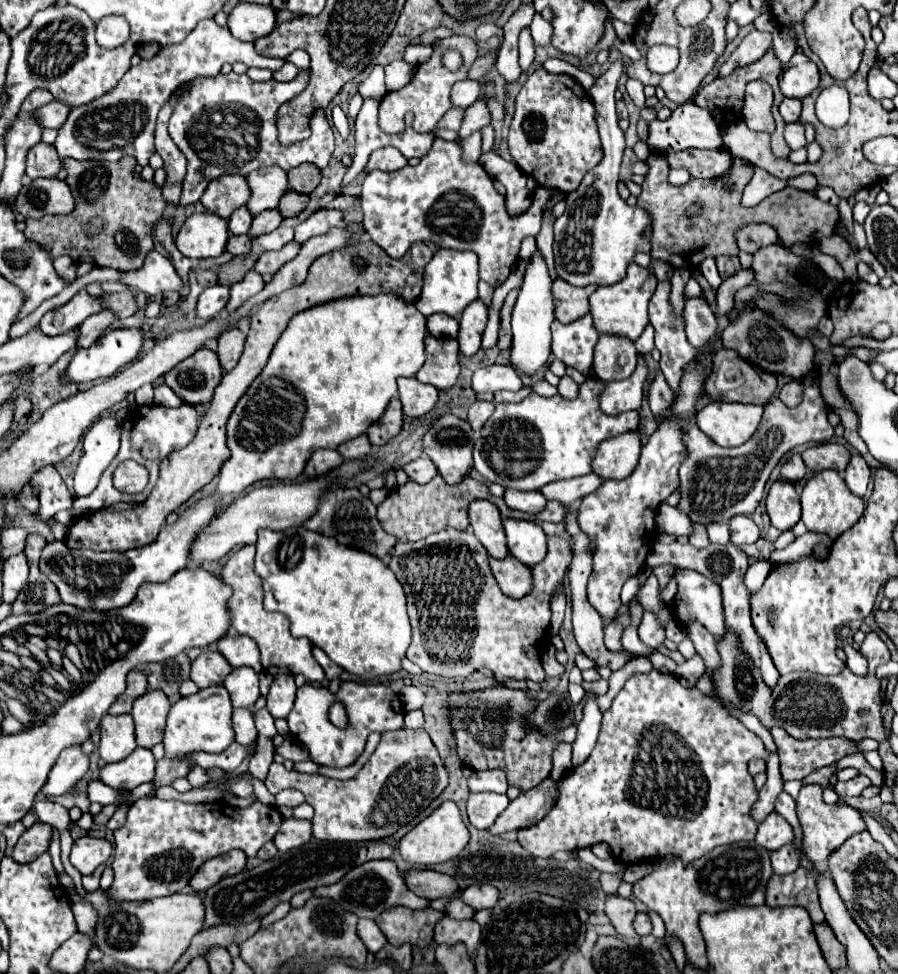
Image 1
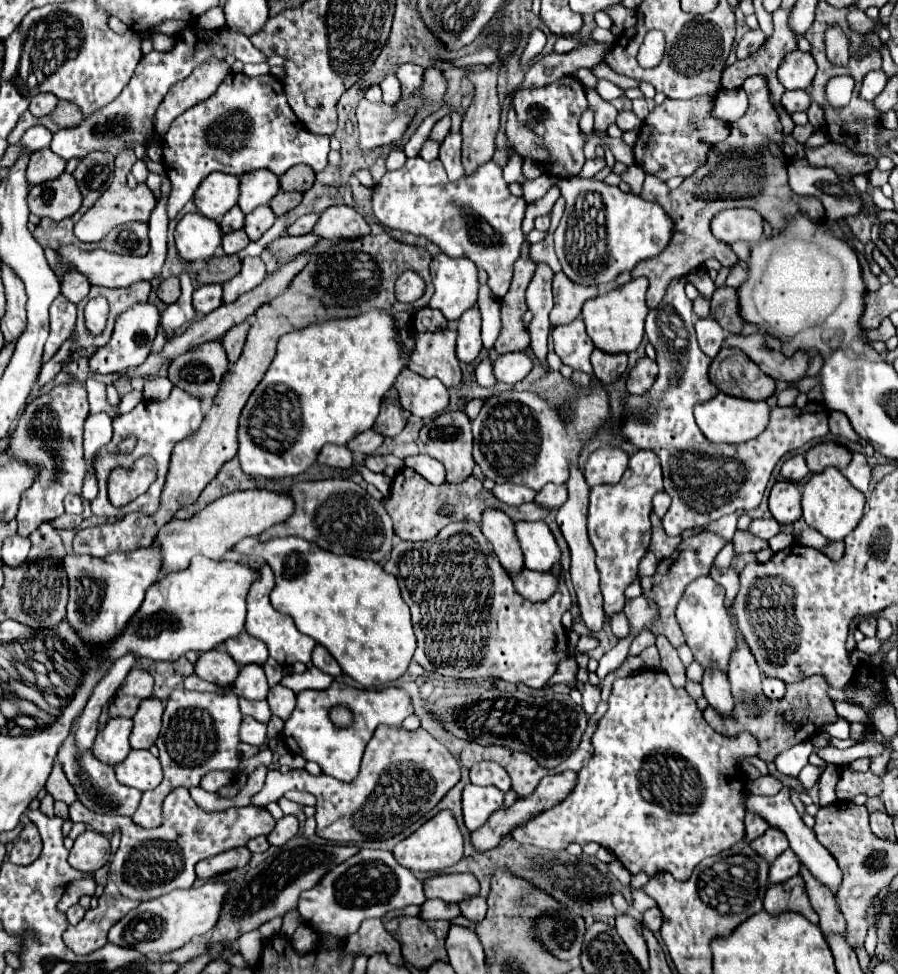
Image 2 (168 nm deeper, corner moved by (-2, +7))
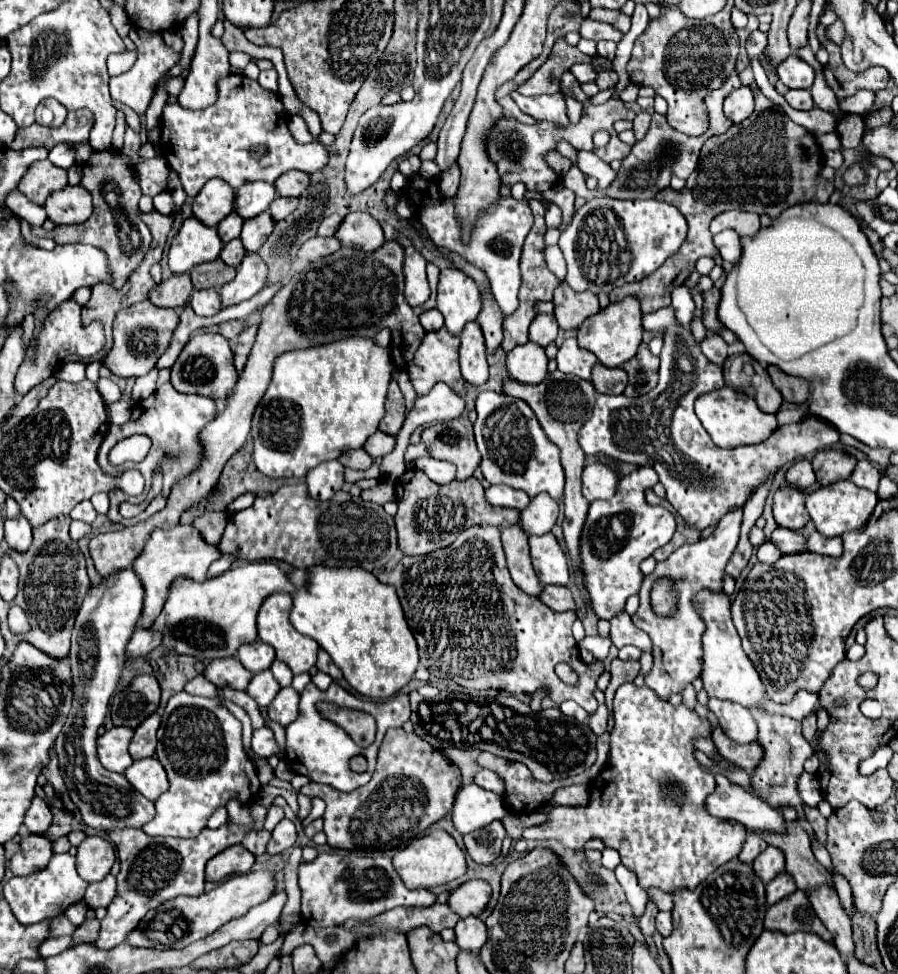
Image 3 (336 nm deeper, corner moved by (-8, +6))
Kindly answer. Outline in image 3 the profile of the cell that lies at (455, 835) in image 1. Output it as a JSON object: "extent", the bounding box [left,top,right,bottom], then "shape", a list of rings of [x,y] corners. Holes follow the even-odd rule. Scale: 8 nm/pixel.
{"extent":[393,830,467,890],"shape":[[[433,830],[431,834],[419,838],[419,840],[413,840],[407,848],[399,850],[393,856],[393,866],[409,890],[419,890],[419,888],[431,890],[435,886],[447,884],[447,882],[463,876],[467,870],[463,850],[455,844],[455,840],[445,830]]]}

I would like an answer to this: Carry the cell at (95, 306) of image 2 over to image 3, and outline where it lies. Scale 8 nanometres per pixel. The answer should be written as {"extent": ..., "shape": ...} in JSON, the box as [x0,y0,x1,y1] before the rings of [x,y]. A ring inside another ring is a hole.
{"extent":[15,300,105,394],"shape":[[[67,300],[63,302],[55,312],[51,312],[45,320],[43,326],[37,334],[37,338],[29,344],[23,364],[19,366],[19,372],[15,376],[15,392],[17,394],[27,394],[33,386],[37,386],[39,382],[47,380],[49,376],[53,376],[57,372],[57,368],[61,366],[61,362],[65,356],[76,354],[81,357],[90,358],[95,356],[105,344],[105,334],[103,334],[103,326],[99,322],[93,322],[89,326],[83,327],[81,324],[81,306],[75,300]],[[83,329],[87,334],[87,344],[83,344]]]}

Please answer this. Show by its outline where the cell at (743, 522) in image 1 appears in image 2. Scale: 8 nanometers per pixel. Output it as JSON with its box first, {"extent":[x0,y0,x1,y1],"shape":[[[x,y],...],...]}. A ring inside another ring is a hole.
{"extent":[747,519,779,539],"shape":[[[753,519],[747,531],[755,533],[761,539],[771,539],[779,533],[779,523],[775,519]]]}

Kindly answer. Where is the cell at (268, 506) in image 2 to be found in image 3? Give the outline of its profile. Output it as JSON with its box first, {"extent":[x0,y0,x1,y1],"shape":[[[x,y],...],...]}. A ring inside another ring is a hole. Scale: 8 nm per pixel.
{"extent":[131,526,219,628],"shape":[[[175,526],[171,530],[155,530],[149,538],[149,542],[145,544],[143,552],[139,554],[137,562],[131,566],[131,570],[135,570],[135,574],[139,574],[139,580],[143,582],[143,614],[139,618],[139,626],[137,628],[149,628],[151,622],[159,616],[169,588],[173,586],[173,582],[177,578],[187,578],[193,582],[203,582],[207,568],[211,566],[211,562],[215,562],[219,558],[219,550],[217,546],[209,546],[201,534],[197,532],[195,526]]]}

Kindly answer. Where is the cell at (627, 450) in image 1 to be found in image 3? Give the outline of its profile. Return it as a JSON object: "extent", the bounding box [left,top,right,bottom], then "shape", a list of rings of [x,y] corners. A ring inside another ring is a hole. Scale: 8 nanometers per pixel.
{"extent":[581,462,619,502],"shape":[[[593,462],[583,470],[583,490],[581,492],[587,502],[607,500],[615,494],[617,482],[619,482],[619,476],[611,468],[599,462]]]}

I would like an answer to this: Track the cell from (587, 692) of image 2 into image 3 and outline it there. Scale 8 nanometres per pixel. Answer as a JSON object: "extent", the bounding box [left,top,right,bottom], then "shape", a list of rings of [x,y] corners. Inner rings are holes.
{"extent":[589,706,609,736],"shape":[[[599,706],[599,710],[589,716],[589,726],[591,726],[591,730],[597,736],[601,736],[605,732],[605,728],[607,728],[607,716],[609,714],[607,714],[607,708],[605,706]]]}

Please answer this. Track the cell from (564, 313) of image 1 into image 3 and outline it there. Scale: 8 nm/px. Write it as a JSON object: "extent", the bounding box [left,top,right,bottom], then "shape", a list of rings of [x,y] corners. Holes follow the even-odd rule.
{"extent":[553,282,599,330],"shape":[[[565,282],[557,286],[553,304],[559,328],[563,330],[579,328],[585,318],[599,312],[599,302],[593,292],[575,292]]]}

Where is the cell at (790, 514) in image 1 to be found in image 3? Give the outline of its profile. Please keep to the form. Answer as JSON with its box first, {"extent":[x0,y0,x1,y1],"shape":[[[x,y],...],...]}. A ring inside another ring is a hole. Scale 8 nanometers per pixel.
{"extent":[773,486,809,530],"shape":[[[793,486],[779,488],[773,496],[773,516],[777,526],[801,530],[809,522],[805,510],[805,494]]]}

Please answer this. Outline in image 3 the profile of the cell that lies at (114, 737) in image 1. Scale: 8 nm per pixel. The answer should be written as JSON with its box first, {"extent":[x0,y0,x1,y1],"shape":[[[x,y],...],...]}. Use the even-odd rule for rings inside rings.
{"extent":[97,726,133,774],"shape":[[[123,726],[111,728],[97,738],[97,754],[99,754],[101,764],[107,770],[123,774],[133,764],[129,752],[127,752],[131,738],[133,738],[133,730],[123,728]]]}

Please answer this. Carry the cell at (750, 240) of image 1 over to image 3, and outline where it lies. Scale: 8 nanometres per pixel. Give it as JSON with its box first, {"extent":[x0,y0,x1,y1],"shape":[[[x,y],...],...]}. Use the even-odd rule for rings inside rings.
{"extent":[711,210,759,236],"shape":[[[727,210],[717,214],[711,220],[711,234],[717,234],[725,228],[733,228],[739,236],[751,236],[757,234],[759,230],[759,216],[753,212],[743,212],[743,210]]]}

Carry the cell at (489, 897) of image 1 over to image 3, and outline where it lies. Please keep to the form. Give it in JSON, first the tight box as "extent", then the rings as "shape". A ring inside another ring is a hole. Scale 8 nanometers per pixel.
{"extent":[455,918,487,954],"shape":[[[463,918],[457,922],[455,944],[459,946],[459,950],[479,954],[485,940],[487,940],[487,928],[479,918]]]}

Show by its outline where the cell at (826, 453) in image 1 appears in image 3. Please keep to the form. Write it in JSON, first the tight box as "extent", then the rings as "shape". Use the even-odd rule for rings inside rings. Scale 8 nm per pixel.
{"extent":[813,448,857,486],"shape":[[[825,448],[819,450],[813,458],[813,470],[817,476],[817,482],[821,486],[829,486],[837,480],[845,480],[851,476],[857,460],[841,450],[833,450],[833,448]]]}

